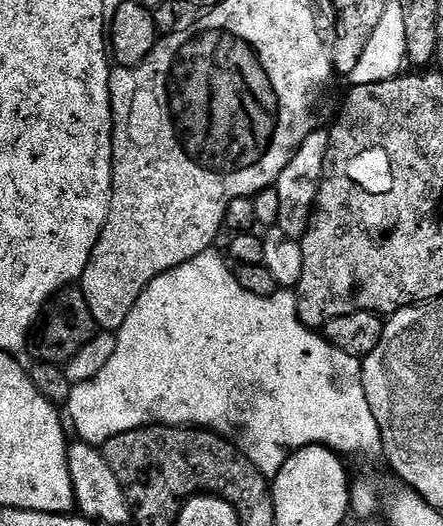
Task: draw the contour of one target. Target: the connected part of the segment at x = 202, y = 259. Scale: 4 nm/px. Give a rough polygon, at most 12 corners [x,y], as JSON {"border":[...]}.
{"border":[[213,248],[151,280],[67,418],[380,455],[362,359]]}

